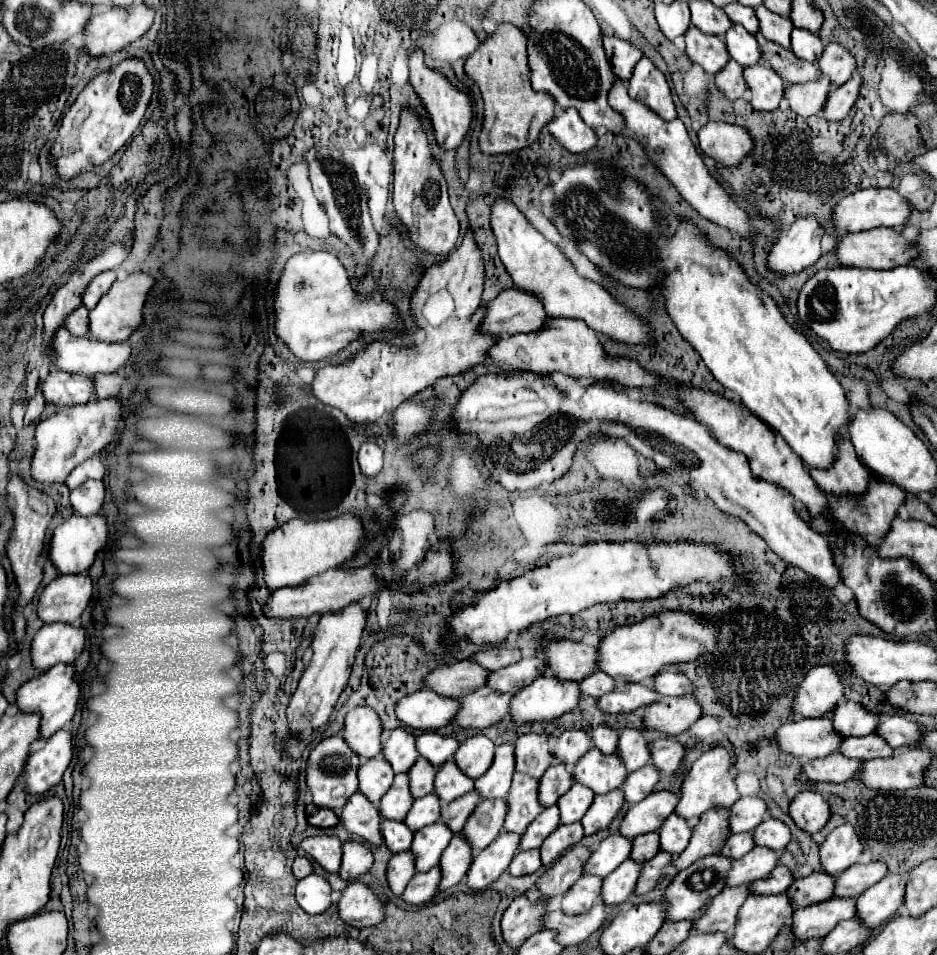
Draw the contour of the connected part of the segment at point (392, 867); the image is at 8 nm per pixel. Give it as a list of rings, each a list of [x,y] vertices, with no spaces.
[[[400,852],[394,854],[388,862],[388,870],[386,870],[386,880],[388,880],[388,888],[392,890],[394,896],[400,896],[408,884],[408,880],[414,876],[414,856],[412,852]]]

